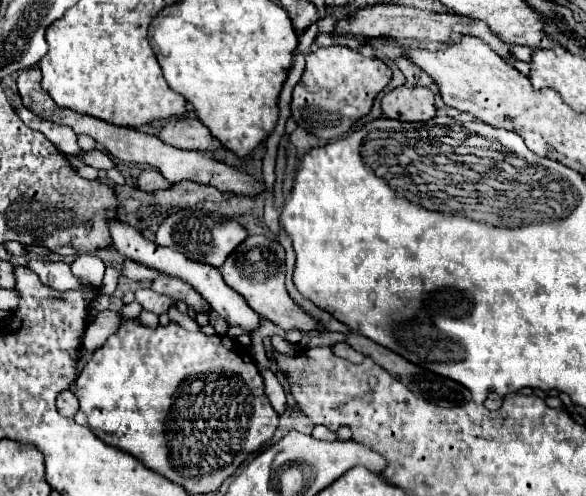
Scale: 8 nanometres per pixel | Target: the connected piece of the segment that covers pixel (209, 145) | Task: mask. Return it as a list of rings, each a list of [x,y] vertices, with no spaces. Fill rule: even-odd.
[[[186,117],[168,121],[158,137],[172,147],[198,149],[202,153],[214,153],[220,147],[220,143],[210,135],[210,131],[198,119],[186,119]]]

